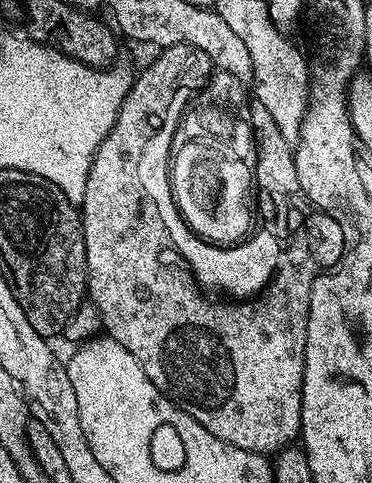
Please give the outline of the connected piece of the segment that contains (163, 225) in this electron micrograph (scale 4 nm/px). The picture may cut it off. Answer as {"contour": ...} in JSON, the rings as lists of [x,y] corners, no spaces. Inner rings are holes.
{"contour":[[[186,43],[171,45],[160,52],[161,55],[154,63],[145,67],[145,72],[134,78],[132,87],[129,88],[127,97],[119,109],[119,117],[107,133],[103,145],[93,158],[91,173],[87,177],[87,193],[83,193],[83,201],[79,205],[81,224],[83,225],[83,237],[87,249],[87,269],[89,270],[88,298],[101,311],[101,321],[108,338],[119,341],[139,365],[143,365],[143,373],[151,377],[151,381],[157,388],[178,407],[182,407],[188,415],[195,417],[203,429],[215,433],[223,441],[235,445],[239,449],[256,451],[258,453],[276,453],[292,444],[301,433],[301,390],[303,389],[303,377],[305,376],[305,346],[307,345],[307,321],[309,320],[309,298],[313,283],[318,277],[317,259],[325,263],[329,259],[329,247],[340,248],[343,243],[341,224],[331,215],[324,213],[314,214],[313,227],[309,227],[309,211],[311,204],[305,198],[303,189],[299,185],[299,177],[295,173],[295,161],[293,160],[294,148],[279,133],[275,121],[271,121],[271,113],[262,103],[254,102],[250,106],[250,115],[257,127],[257,139],[261,139],[261,188],[266,197],[271,200],[271,221],[267,225],[267,237],[258,237],[249,243],[249,247],[241,247],[241,251],[209,251],[209,247],[201,247],[197,239],[185,235],[185,227],[181,227],[181,219],[177,219],[177,211],[173,211],[173,203],[169,203],[169,189],[165,187],[165,171],[155,173],[147,169],[147,163],[165,163],[166,157],[145,157],[145,149],[149,145],[149,139],[145,139],[145,105],[153,107],[155,103],[145,103],[145,95],[165,95],[165,83],[175,77],[191,77],[203,73],[211,73],[214,70],[213,62],[203,53],[203,49],[195,49]]]}

